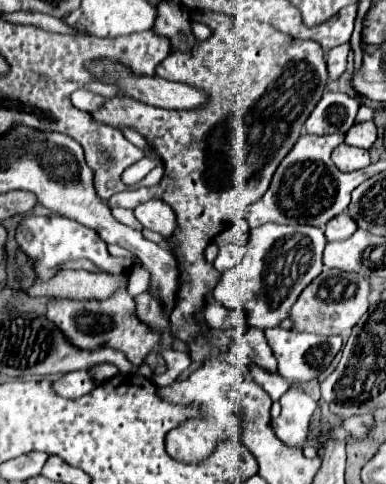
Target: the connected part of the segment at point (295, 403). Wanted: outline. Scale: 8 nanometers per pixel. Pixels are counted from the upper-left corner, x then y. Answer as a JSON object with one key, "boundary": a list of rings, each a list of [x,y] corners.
{"boundary":[[[291,387],[281,399],[281,415],[272,419],[273,428],[279,439],[283,439],[287,445],[303,447],[311,415],[317,409],[317,403],[303,393],[301,387]]]}

